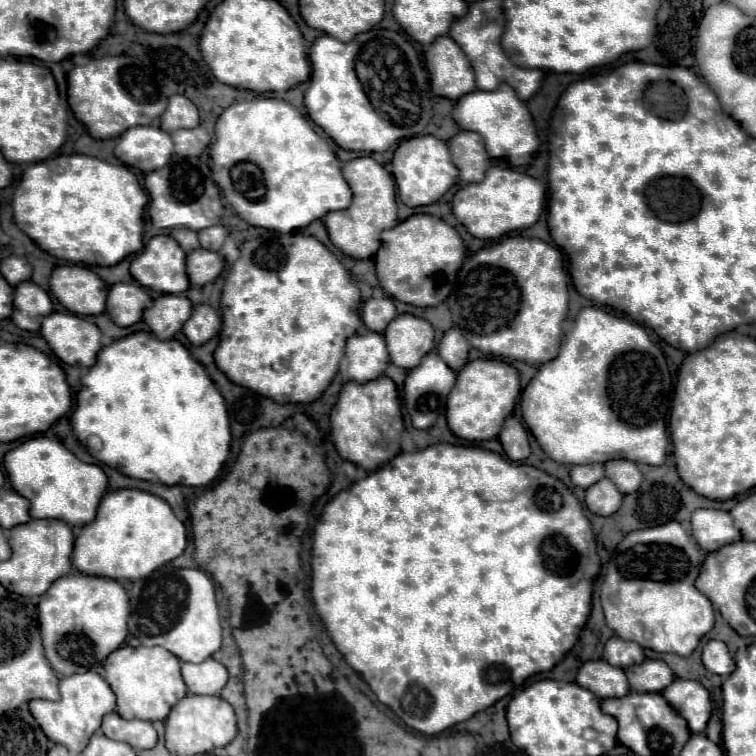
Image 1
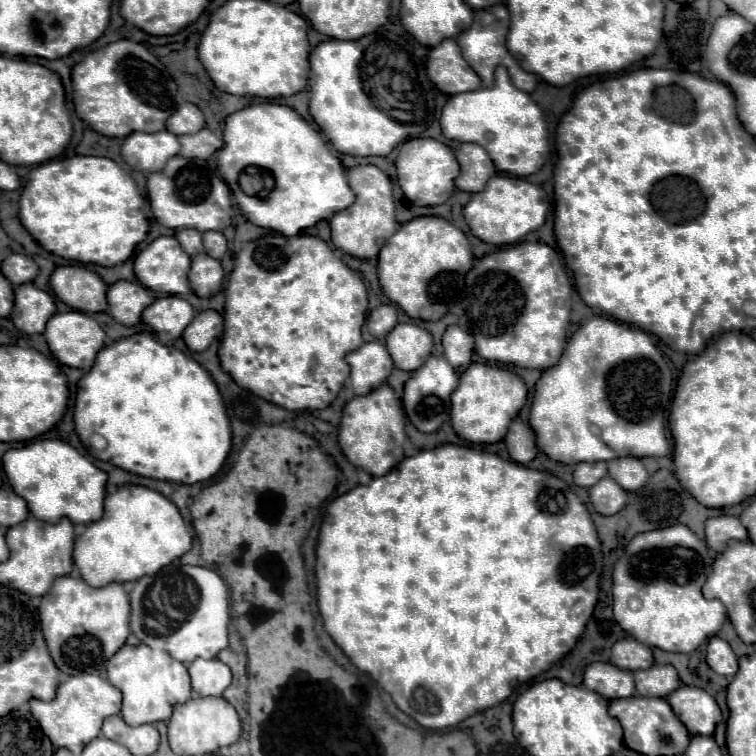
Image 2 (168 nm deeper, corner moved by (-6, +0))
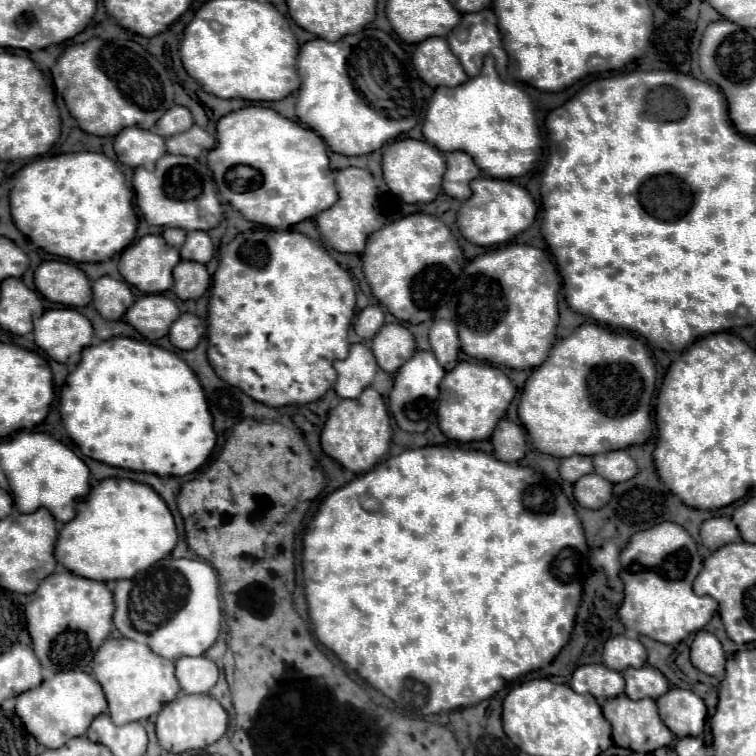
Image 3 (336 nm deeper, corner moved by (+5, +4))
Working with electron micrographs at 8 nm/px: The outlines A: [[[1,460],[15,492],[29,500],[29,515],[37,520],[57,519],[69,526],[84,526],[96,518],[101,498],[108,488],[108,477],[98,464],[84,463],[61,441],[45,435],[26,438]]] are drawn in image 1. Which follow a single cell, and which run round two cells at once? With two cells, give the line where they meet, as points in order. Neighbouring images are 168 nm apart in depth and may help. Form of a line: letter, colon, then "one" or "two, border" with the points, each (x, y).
A: one

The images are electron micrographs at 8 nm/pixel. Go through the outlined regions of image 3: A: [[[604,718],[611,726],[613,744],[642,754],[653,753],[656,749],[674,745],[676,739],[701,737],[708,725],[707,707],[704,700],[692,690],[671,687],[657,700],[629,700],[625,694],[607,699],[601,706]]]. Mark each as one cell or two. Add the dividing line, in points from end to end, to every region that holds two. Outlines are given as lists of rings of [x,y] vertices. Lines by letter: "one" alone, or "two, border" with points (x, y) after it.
A: two, border (656, 700), (656, 711), (659, 718), (676, 738)

